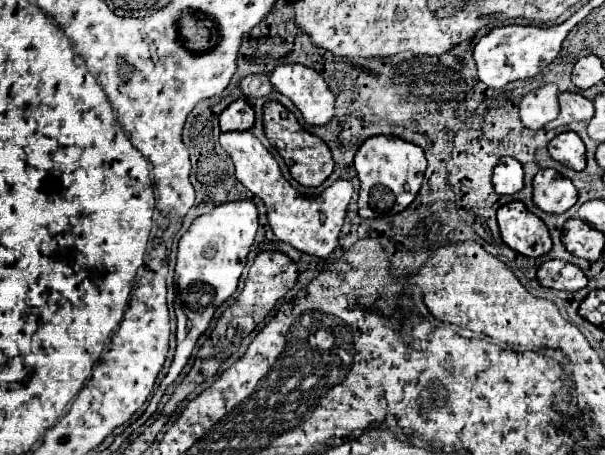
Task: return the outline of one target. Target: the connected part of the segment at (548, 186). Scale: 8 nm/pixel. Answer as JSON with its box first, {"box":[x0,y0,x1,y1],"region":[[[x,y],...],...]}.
{"box":[533,170,577,214],"region":[[[539,170],[533,178],[533,202],[549,214],[563,214],[577,202],[577,188],[555,170]]]}

